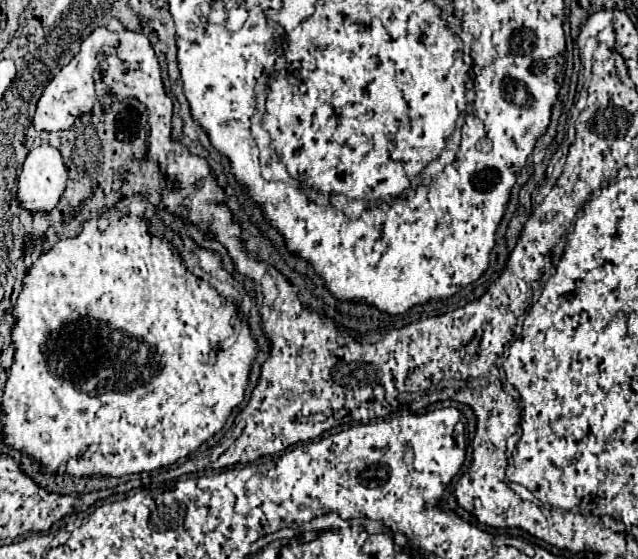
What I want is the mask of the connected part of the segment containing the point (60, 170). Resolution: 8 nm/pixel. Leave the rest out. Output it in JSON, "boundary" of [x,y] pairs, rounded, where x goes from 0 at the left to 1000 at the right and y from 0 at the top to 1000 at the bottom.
{"boundary":[[[64,258],[58,265],[49,265],[49,272],[39,283],[36,304],[30,311],[27,365],[36,376],[45,376],[49,383],[80,379],[96,361],[102,333],[105,333],[105,301],[102,301],[96,272],[77,258]]]}

